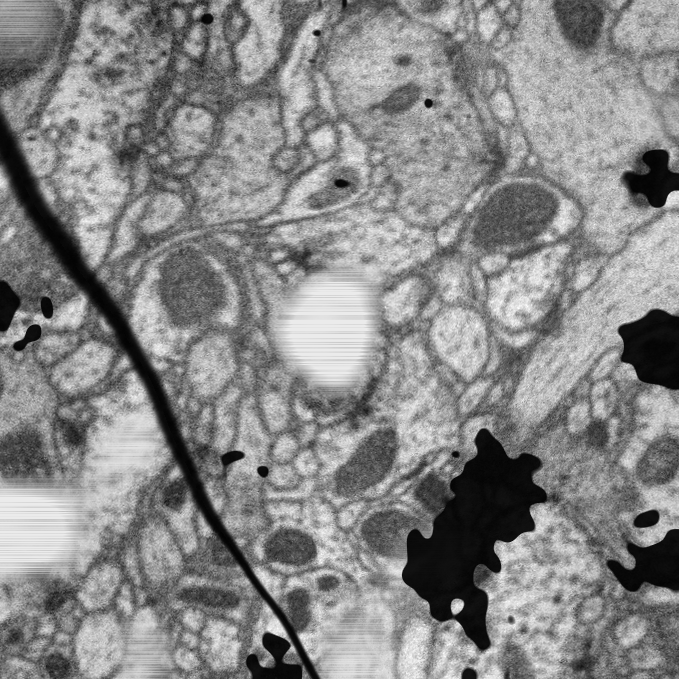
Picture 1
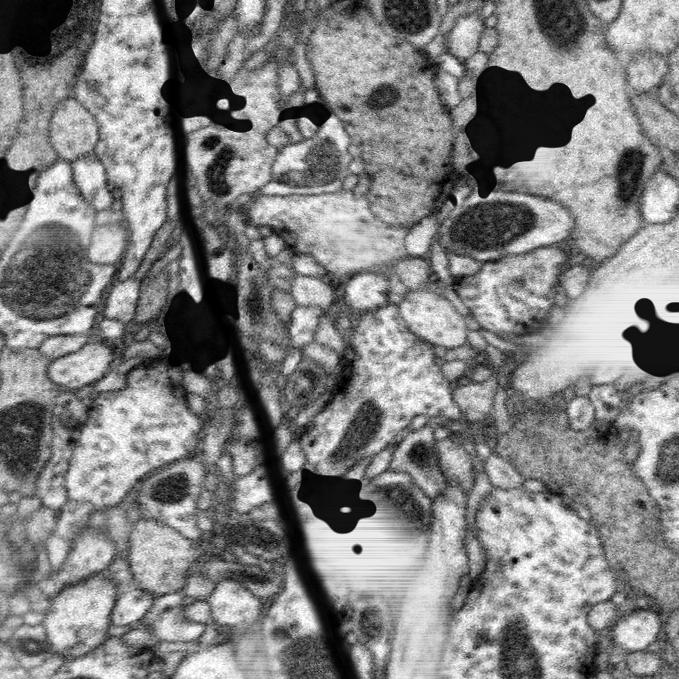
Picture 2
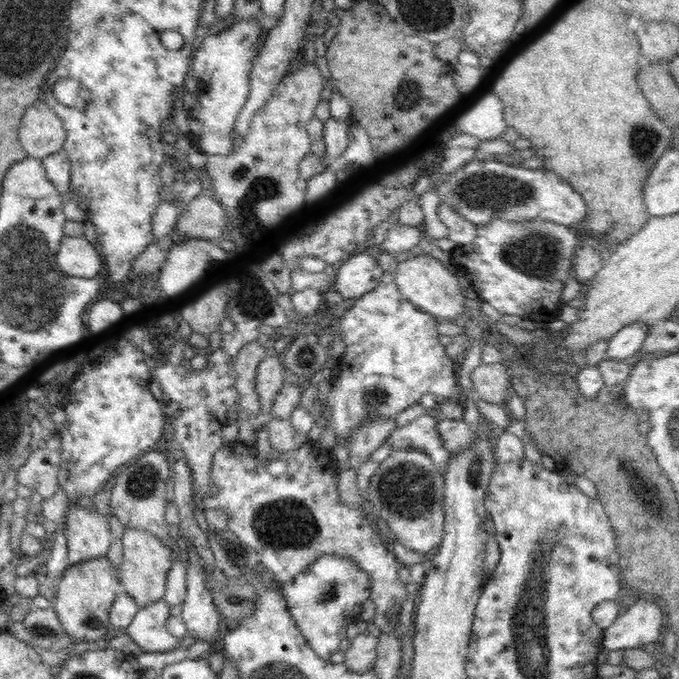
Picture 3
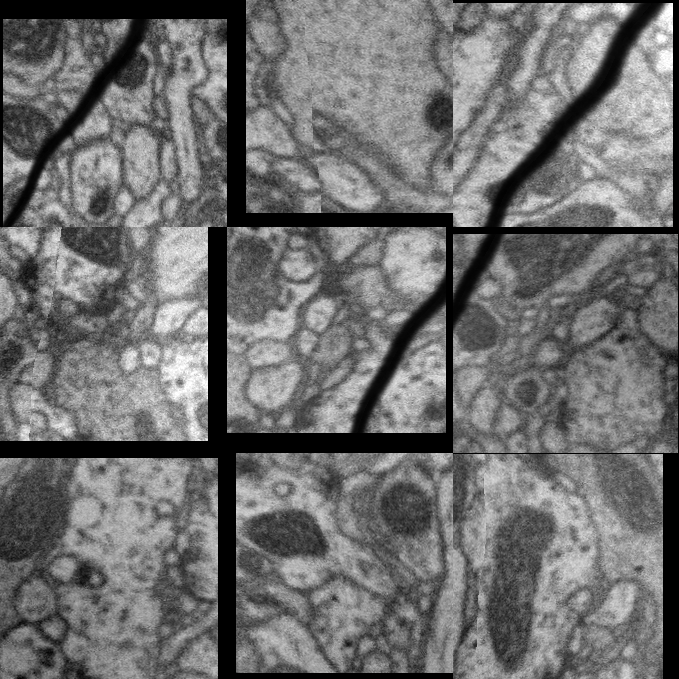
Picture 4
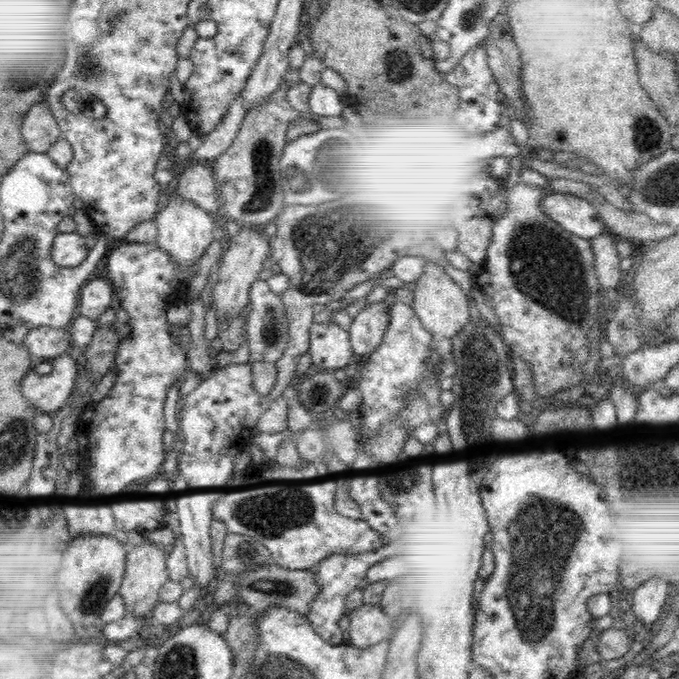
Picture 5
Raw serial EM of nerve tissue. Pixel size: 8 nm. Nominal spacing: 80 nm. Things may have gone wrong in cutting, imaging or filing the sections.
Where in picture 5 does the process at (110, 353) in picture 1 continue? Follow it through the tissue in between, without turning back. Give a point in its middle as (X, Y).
(50, 393)

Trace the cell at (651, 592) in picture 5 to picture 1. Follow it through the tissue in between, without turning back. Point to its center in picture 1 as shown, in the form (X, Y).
(630, 632)

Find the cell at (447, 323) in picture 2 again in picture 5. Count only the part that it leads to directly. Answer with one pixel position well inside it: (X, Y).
(441, 306)

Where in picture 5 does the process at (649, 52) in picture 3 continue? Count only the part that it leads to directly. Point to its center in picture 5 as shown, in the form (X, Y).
(663, 33)

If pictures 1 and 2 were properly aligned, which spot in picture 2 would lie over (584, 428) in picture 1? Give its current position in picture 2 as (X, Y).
(587, 434)

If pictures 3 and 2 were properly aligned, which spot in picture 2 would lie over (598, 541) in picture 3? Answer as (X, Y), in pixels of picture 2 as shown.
(592, 553)

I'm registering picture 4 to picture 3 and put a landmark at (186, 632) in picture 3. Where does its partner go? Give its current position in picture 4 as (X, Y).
(179, 211)

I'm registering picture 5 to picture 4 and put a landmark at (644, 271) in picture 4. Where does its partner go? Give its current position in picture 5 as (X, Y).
(418, 268)

